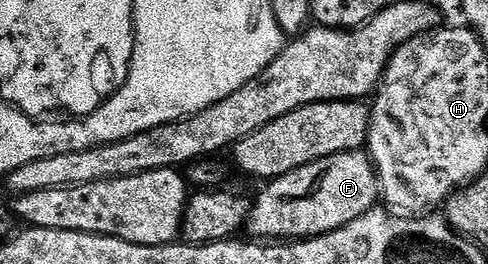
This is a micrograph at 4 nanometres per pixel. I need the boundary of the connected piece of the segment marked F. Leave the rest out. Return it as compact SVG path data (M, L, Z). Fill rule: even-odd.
M344 151L301 166L270 180L252 202L246 234L259 241L292 241L333 232L376 206L380 198L376 172L366 152Z

